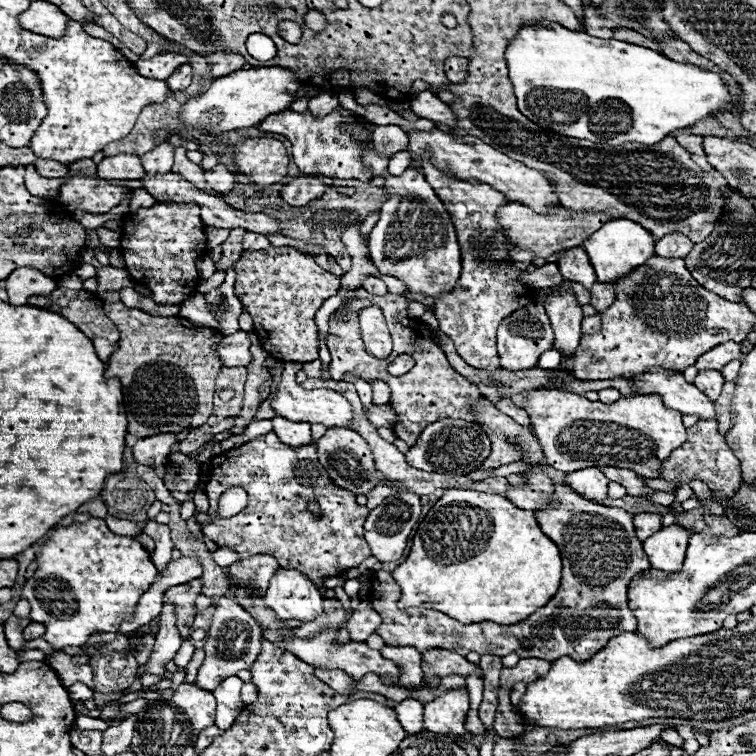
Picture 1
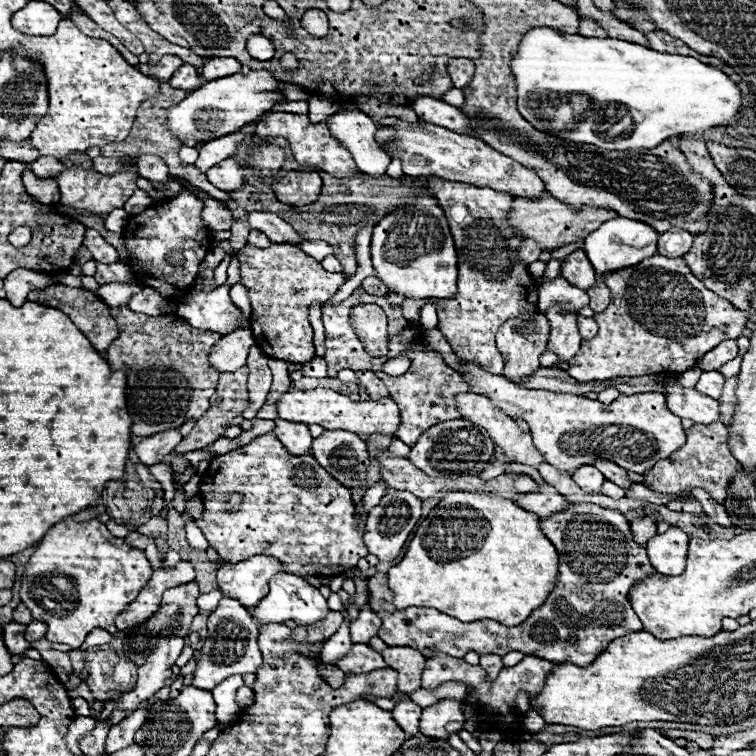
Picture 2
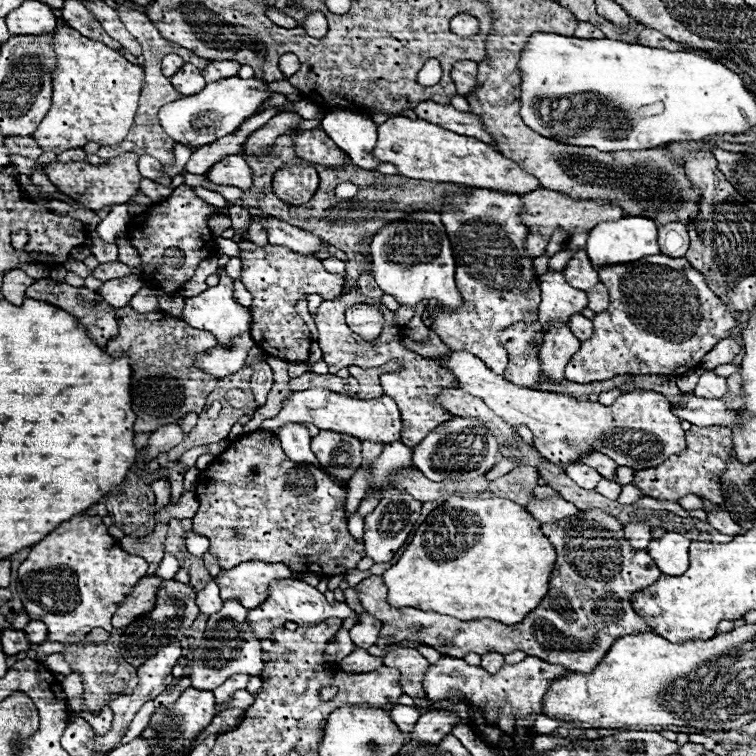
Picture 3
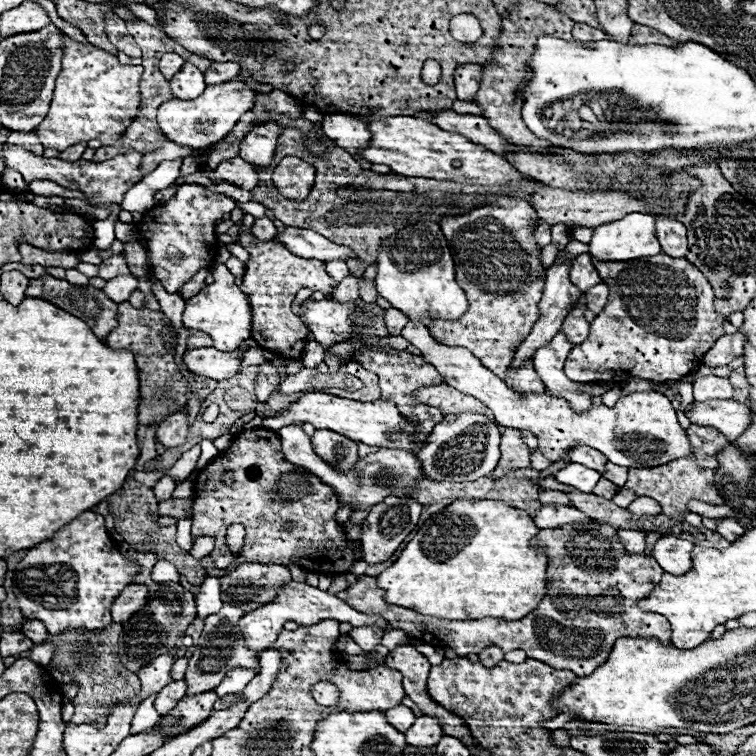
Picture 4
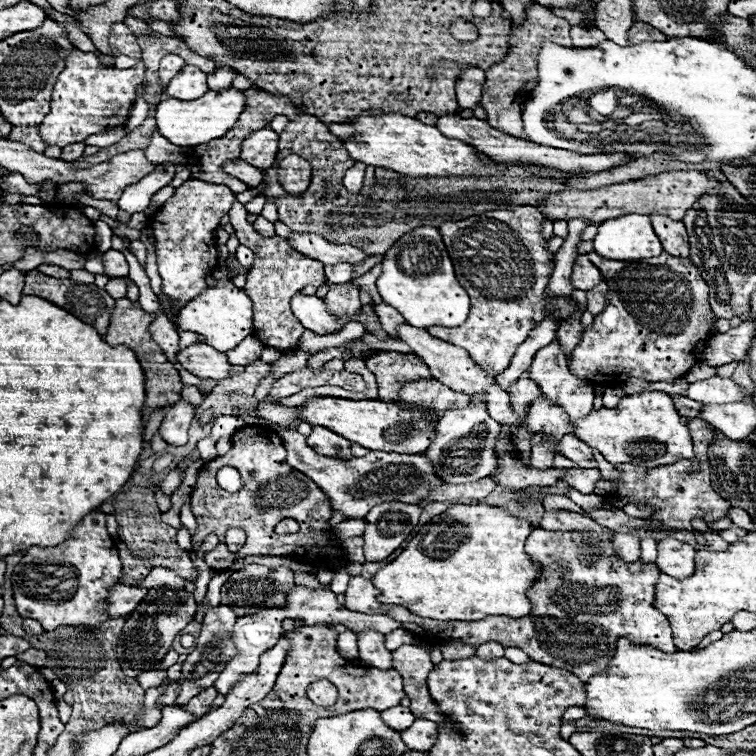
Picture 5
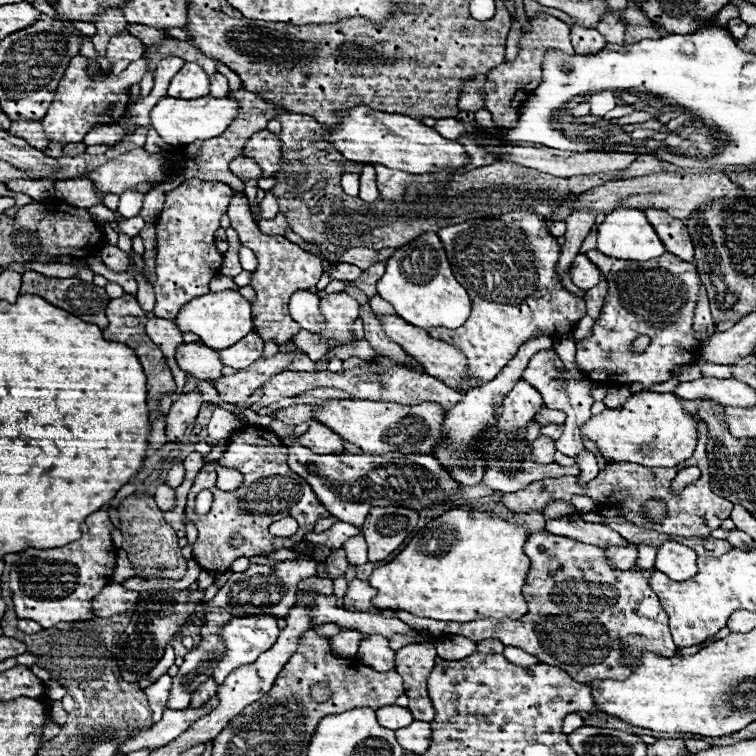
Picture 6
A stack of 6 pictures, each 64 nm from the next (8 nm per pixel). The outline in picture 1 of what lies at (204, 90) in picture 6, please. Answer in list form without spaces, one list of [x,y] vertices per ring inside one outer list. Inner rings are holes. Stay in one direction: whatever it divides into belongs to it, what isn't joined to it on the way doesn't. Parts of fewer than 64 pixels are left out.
[[[182,64],[180,68],[174,70],[174,74],[166,80],[170,90],[186,90],[192,84],[192,66]]]

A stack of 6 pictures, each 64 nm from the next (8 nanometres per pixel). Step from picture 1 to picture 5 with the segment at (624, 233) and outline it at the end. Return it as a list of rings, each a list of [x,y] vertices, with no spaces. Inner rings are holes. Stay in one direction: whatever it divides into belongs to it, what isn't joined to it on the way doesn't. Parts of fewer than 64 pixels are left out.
[[[622,214],[598,226],[594,252],[610,260],[646,260],[662,254],[662,244],[656,238],[650,216]]]

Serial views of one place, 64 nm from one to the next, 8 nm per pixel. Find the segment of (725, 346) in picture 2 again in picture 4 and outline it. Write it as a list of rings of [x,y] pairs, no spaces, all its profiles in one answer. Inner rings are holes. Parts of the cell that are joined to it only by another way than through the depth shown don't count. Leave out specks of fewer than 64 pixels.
[[[738,330],[734,334],[724,334],[722,338],[718,338],[714,342],[714,346],[704,354],[702,364],[716,368],[716,366],[726,366],[730,364],[734,358],[744,354],[744,334]]]

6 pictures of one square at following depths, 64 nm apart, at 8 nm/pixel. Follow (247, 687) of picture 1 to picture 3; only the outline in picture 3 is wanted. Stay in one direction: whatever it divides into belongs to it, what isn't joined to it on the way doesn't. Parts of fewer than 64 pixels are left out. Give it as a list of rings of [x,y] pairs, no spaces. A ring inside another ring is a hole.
[[[238,690],[232,697],[231,701],[227,706],[216,704],[215,708],[217,711],[223,708],[242,708],[246,709],[254,703],[254,697],[246,690]]]

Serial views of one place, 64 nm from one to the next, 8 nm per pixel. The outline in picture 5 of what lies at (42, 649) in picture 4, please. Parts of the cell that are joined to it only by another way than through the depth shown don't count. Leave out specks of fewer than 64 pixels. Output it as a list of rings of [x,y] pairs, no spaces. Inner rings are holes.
[[[30,648],[26,652],[16,656],[16,658],[36,667],[44,667],[46,658],[48,658],[48,656],[46,656],[46,652],[42,650]]]

